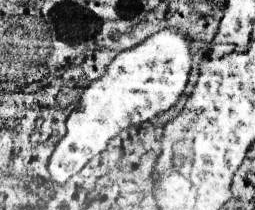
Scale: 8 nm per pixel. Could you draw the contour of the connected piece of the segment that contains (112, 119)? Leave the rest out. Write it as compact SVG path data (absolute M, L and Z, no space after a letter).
M168 26L148 36L138 46L122 50L106 72L90 82L78 106L68 116L68 132L58 142L48 162L52 182L62 186L70 176L80 172L90 158L106 150L108 142L128 128L128 110L136 110L136 114L130 114L130 126L136 126L172 108L180 100L192 70L190 44L192 40L180 28Z

